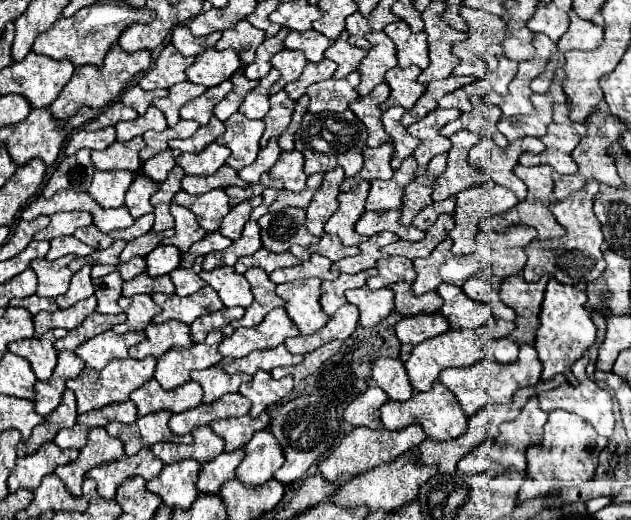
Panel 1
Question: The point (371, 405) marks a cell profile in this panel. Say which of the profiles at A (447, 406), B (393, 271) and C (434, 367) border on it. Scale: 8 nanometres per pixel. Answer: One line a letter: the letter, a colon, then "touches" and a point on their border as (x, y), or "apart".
A: touches (379, 413)
B: apart
C: apart

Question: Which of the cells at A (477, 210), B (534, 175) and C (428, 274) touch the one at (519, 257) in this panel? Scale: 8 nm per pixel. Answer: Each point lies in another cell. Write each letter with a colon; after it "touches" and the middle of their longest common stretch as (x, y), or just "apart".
A: touches (475, 236)
B: touches (510, 225)
C: touches (477, 263)

